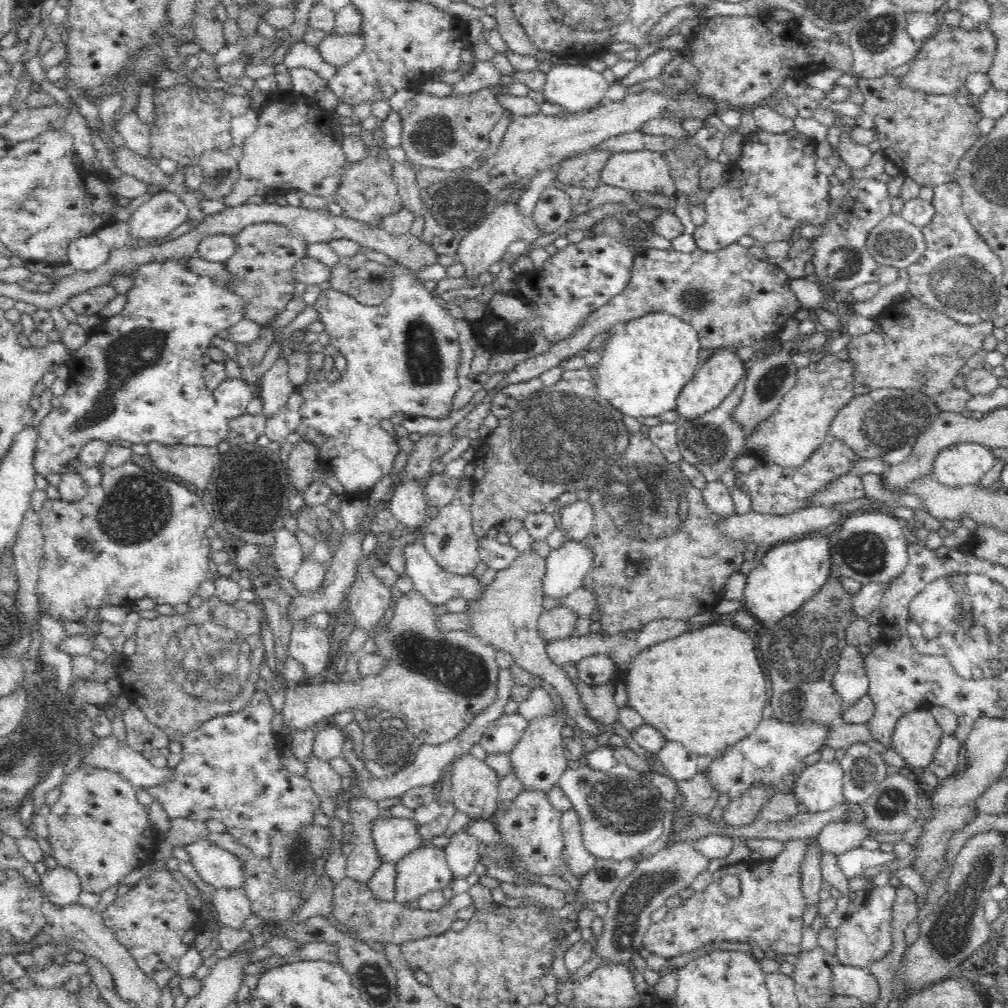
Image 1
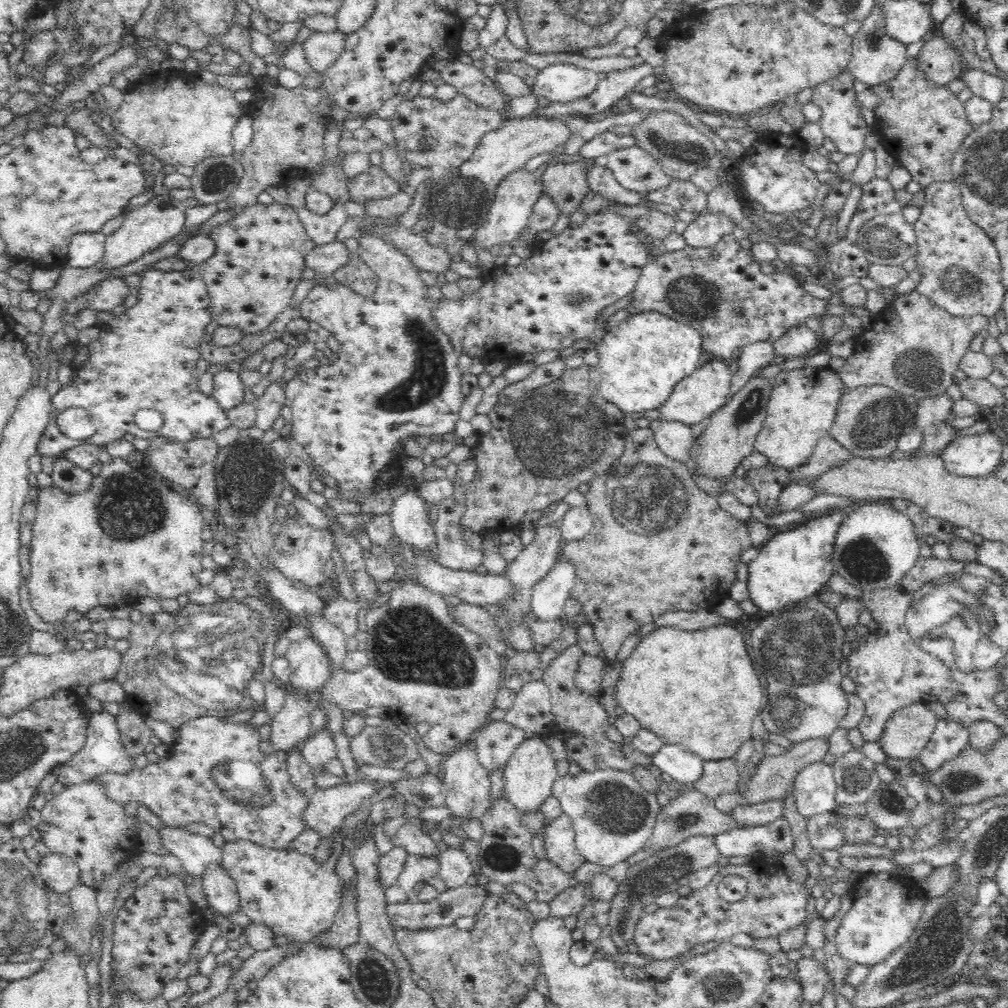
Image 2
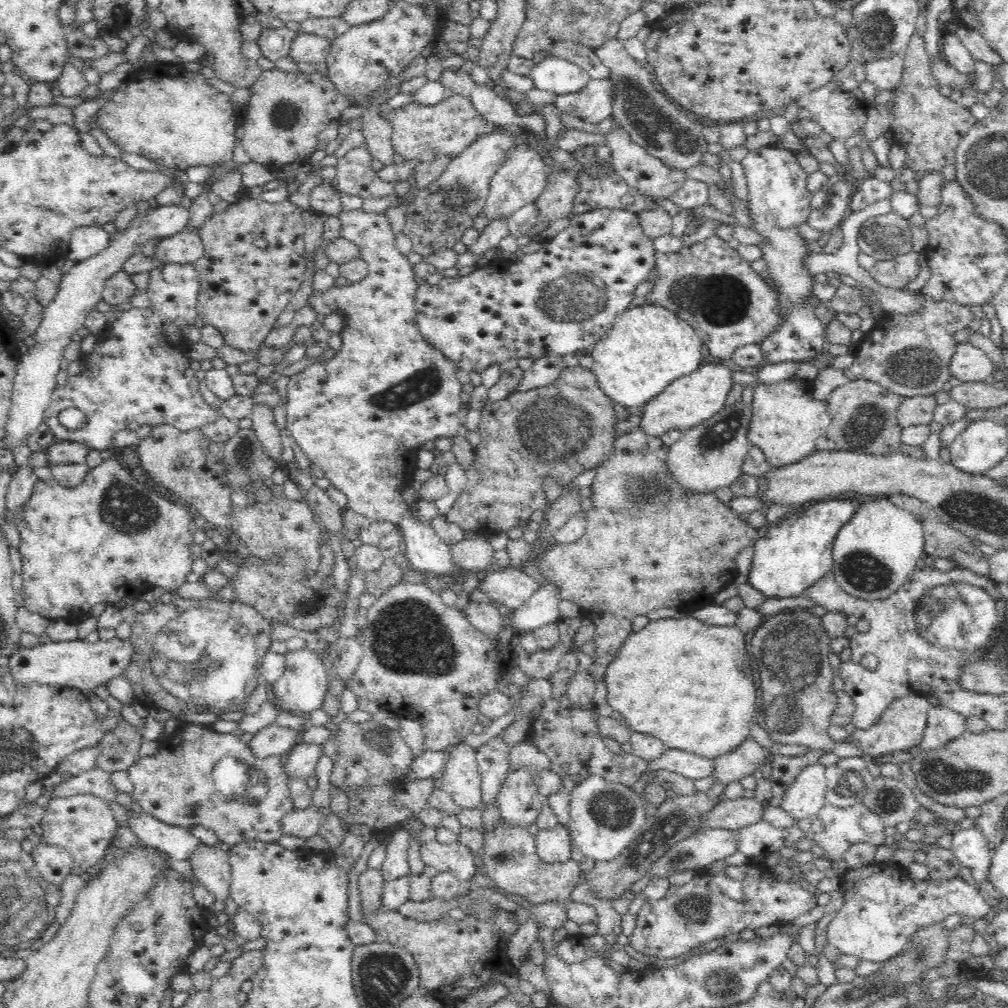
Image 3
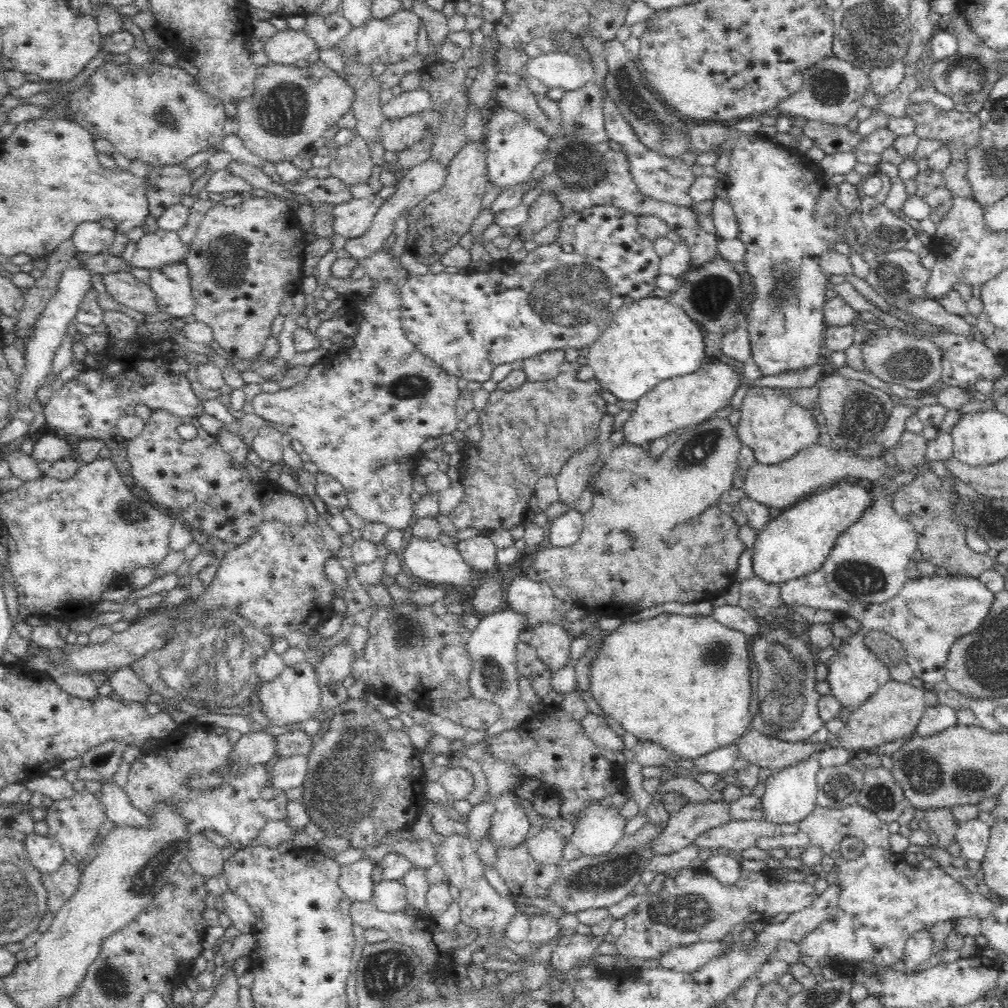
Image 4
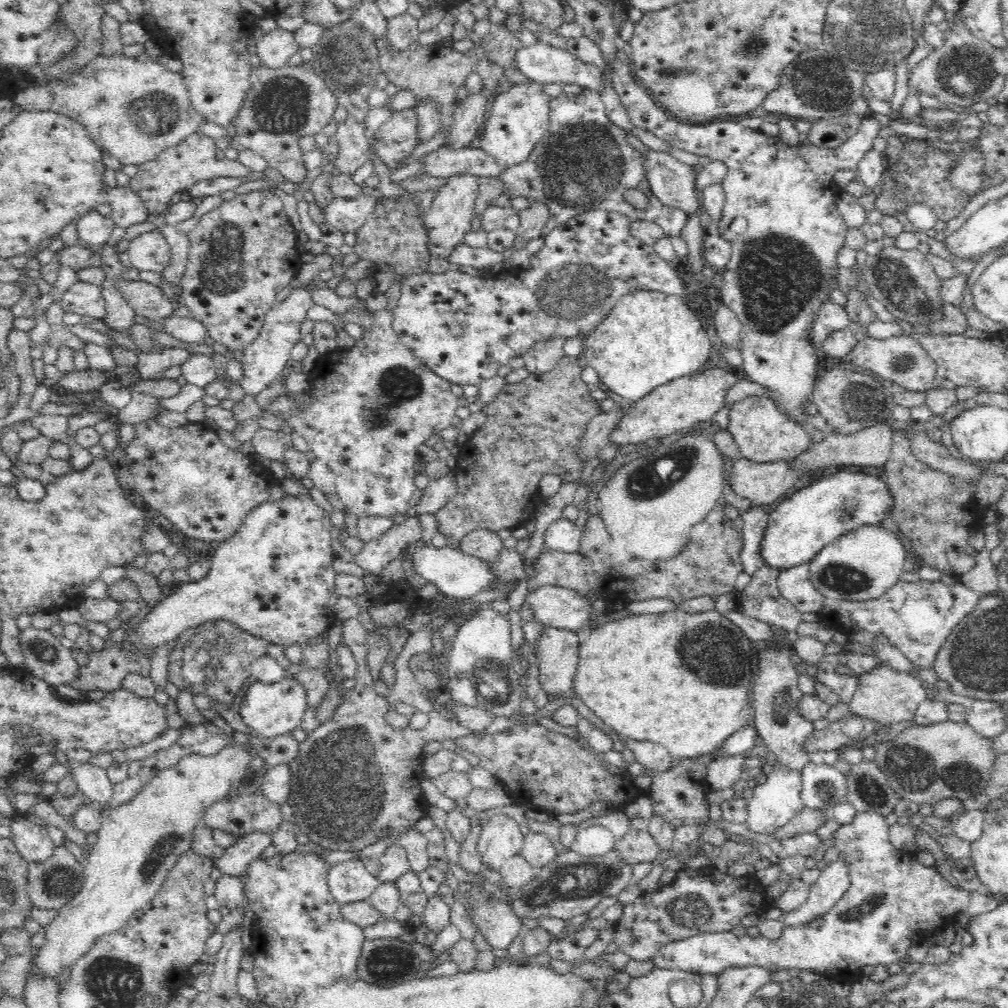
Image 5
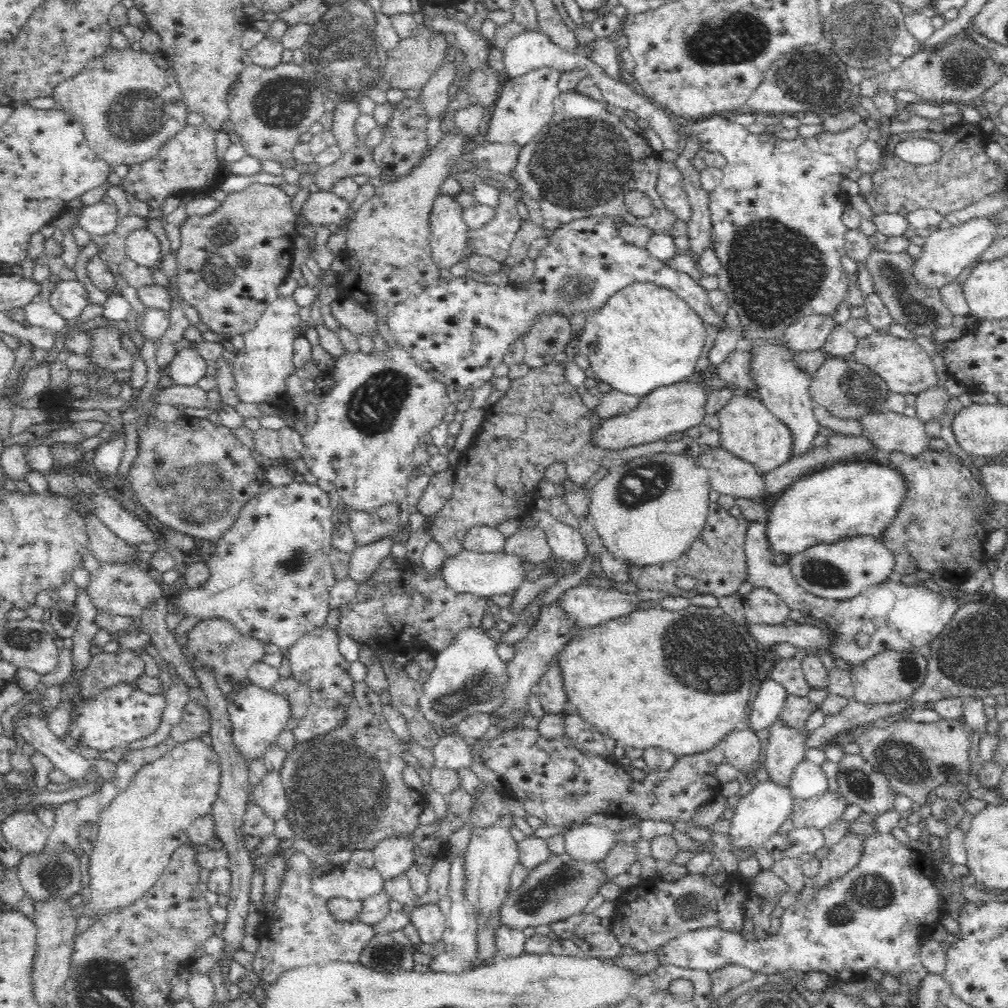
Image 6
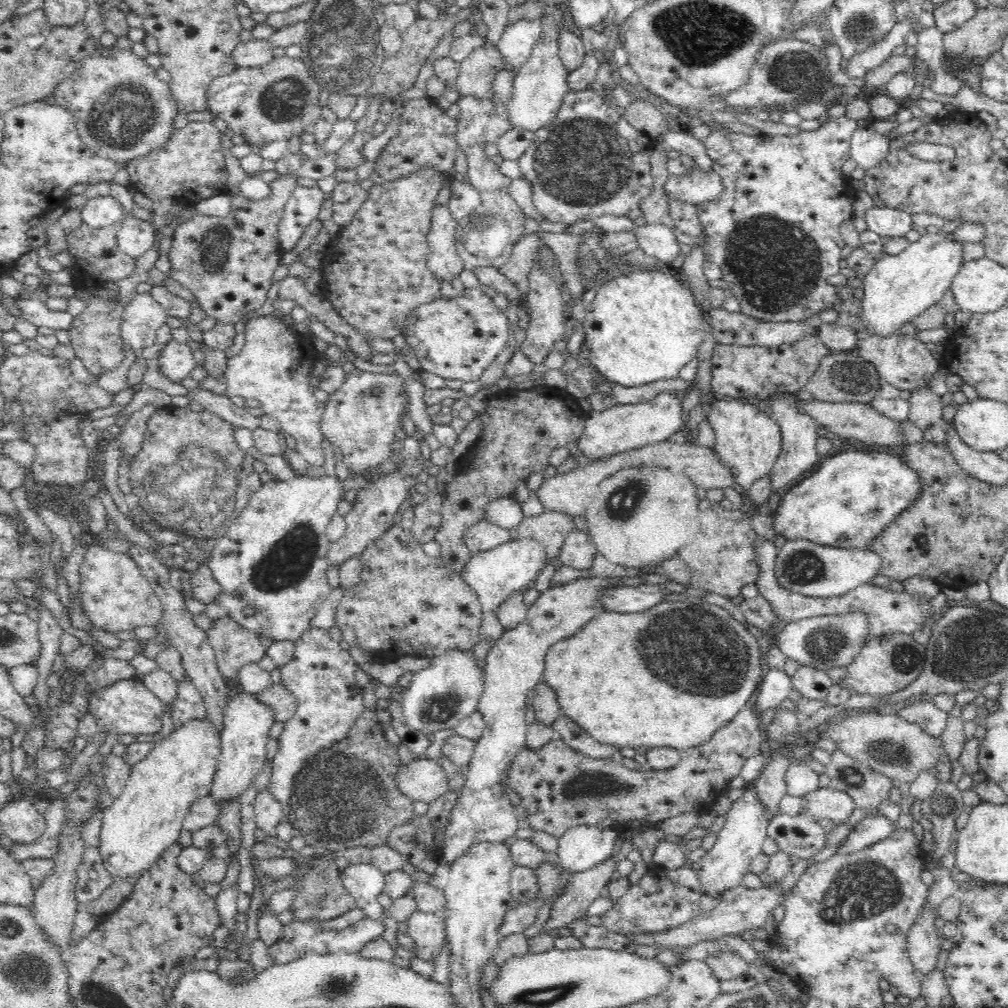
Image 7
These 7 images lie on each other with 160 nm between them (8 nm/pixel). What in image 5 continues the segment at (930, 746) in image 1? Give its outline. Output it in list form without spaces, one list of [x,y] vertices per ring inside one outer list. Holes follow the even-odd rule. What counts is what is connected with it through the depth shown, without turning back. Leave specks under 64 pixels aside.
[[[878,662],[874,669],[858,674],[856,676],[858,684],[848,703],[849,710],[853,714],[875,718],[879,720],[880,725],[912,721],[918,705],[927,699],[926,688],[924,688],[926,681],[922,680],[920,675],[912,674],[915,669],[917,668],[913,666],[912,669],[898,671],[892,669],[890,663]]]

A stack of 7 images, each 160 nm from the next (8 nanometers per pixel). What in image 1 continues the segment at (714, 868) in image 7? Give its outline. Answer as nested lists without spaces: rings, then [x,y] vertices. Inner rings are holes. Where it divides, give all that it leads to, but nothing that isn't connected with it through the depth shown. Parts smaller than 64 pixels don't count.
[[[838,758],[832,762],[820,759],[815,764],[806,766],[793,786],[794,795],[806,806],[806,812],[826,812],[845,805],[842,767],[838,764]]]

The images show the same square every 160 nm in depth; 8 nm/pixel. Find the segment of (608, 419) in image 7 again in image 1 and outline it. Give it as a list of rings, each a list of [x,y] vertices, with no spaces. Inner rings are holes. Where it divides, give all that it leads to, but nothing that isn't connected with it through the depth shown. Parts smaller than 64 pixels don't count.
[[[726,348],[717,349],[703,365],[699,365],[694,376],[682,386],[673,408],[678,412],[678,418],[680,420],[694,420],[718,408],[728,394],[732,392],[734,384],[740,380],[740,376],[744,374],[746,368],[747,366],[744,366],[734,350],[730,351]]]

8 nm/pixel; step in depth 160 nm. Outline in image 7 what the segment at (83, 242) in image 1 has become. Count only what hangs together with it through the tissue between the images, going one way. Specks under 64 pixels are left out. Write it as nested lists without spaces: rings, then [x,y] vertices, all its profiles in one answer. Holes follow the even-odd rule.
[[[97,195],[90,197],[84,202],[81,210],[81,218],[86,224],[91,224],[94,228],[110,226],[122,220],[125,216],[123,204],[113,196]]]

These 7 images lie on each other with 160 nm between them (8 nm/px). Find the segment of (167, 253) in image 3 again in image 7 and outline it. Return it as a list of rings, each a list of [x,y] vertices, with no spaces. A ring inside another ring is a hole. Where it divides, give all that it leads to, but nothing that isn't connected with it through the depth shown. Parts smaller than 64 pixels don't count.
[[[125,215],[120,220],[120,228],[114,236],[118,250],[133,259],[149,251],[156,236],[154,227],[150,223],[133,215]]]

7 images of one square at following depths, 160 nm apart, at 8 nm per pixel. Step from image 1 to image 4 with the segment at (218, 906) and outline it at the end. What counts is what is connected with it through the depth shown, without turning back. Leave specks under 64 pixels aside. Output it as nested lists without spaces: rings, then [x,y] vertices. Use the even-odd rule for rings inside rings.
[[[192,836],[187,859],[196,872],[212,877],[223,872],[222,847],[216,846],[207,836]]]

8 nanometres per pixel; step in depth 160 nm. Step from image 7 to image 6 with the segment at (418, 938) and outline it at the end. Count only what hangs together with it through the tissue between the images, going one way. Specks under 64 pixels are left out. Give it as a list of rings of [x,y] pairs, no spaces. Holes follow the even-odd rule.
[[[437,903],[417,904],[410,916],[422,942],[434,944],[442,940],[444,917]]]

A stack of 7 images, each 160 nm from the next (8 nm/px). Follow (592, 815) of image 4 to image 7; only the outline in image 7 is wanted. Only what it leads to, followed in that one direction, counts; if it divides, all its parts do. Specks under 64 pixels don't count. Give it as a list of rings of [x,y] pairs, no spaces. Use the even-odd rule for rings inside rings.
[[[580,825],[569,828],[559,836],[556,846],[557,859],[570,873],[582,872],[610,859],[616,842],[614,829]]]

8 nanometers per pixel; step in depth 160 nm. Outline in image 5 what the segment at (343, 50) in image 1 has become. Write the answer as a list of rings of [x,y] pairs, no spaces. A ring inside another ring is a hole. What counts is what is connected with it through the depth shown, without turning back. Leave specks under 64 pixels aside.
[[[279,27],[273,32],[258,34],[257,55],[261,65],[267,68],[283,68],[289,59],[301,49],[295,44],[293,32]]]

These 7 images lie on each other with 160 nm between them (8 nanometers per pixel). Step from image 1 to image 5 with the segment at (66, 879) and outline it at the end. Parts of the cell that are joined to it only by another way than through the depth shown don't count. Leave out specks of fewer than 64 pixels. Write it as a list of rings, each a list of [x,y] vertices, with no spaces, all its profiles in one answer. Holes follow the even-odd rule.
[[[17,815],[9,826],[16,850],[27,861],[44,860],[52,854],[55,845],[48,835],[47,827],[42,823],[34,823],[27,815]]]

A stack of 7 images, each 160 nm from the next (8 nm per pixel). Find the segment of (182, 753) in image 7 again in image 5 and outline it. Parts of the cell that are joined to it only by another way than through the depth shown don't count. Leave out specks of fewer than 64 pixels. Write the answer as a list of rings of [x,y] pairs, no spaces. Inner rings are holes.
[[[240,743],[226,745],[220,752],[210,756],[190,752],[176,764],[162,768],[154,776],[150,776],[150,780],[146,780],[142,788],[138,788],[139,792],[131,800],[101,814],[98,840],[90,846],[89,855],[84,860],[82,890],[60,908],[59,915],[45,928],[45,942],[37,954],[37,965],[41,972],[52,976],[61,974],[67,965],[70,967],[78,956],[82,956],[82,952],[86,952],[86,948],[90,948],[94,938],[124,926],[134,912],[156,896],[180,854],[191,848],[194,826],[200,823],[206,811],[214,804],[224,802],[232,780],[246,772],[248,761],[249,753]]]

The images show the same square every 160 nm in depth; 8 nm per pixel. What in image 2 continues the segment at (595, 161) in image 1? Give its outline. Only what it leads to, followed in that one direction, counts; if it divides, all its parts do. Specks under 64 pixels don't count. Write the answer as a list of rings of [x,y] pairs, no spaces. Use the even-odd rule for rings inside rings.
[[[596,162],[554,164],[548,166],[542,174],[543,194],[548,196],[550,203],[556,205],[558,217],[572,215],[583,196],[588,193],[590,188],[585,167],[590,167],[592,164]]]

